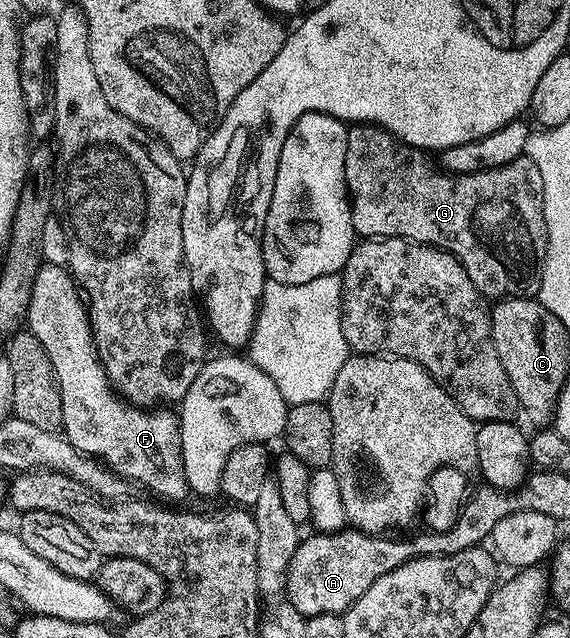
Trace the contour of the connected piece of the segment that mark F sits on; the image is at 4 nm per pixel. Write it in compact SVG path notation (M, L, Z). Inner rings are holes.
M43 264L39 268L34 287L31 288L27 329L37 337L39 344L43 344L53 365L63 400L61 430L64 438L75 449L100 460L113 474L130 483L138 482L149 490L155 490L163 498L181 498L184 494L188 495L190 488L183 468L180 417L174 411L172 414L169 411L172 409L169 408L142 408L118 393L109 375L105 373L105 365L101 362L100 355L97 354L97 345L93 342L93 327L89 324L86 299L74 275L66 267Z

